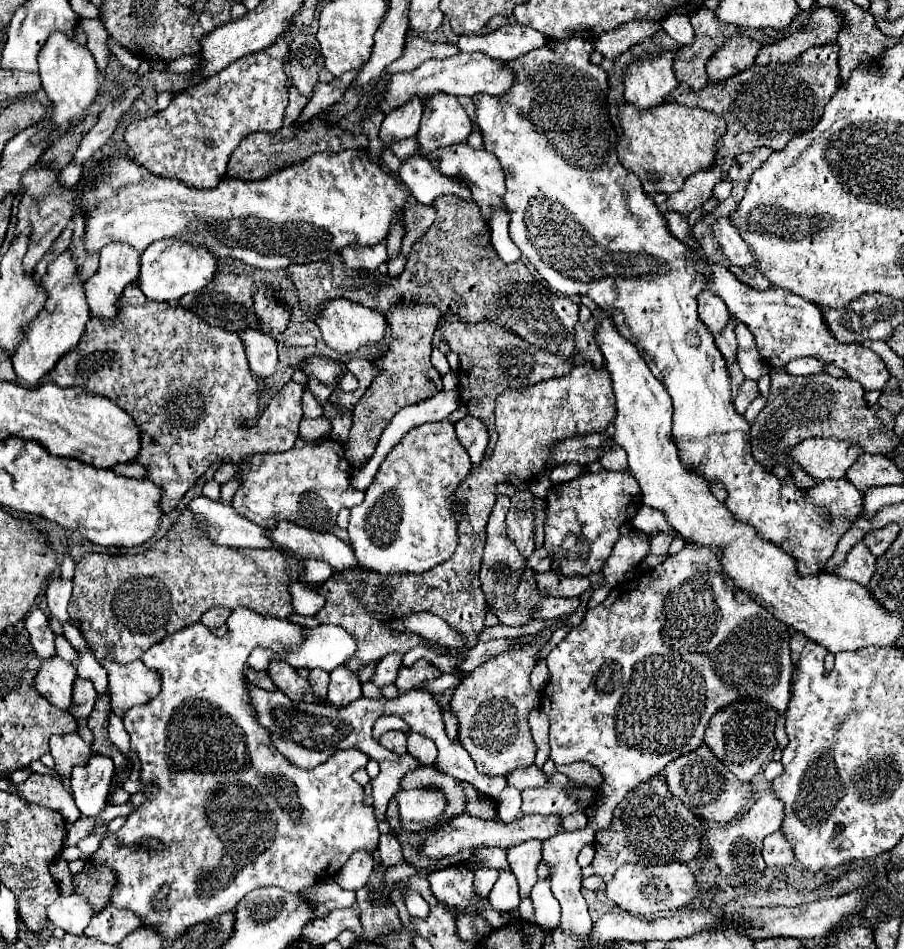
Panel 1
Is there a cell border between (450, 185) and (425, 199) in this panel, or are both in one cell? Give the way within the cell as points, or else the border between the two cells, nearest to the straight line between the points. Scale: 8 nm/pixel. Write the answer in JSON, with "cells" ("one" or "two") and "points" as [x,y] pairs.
{"cells":"one","points":[[436,186]]}

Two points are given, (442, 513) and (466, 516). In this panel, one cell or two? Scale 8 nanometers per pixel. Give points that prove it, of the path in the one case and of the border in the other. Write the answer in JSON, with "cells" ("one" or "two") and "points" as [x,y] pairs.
{"cells":"two","points":[[391,574],[406,572],[424,573],[448,561],[453,556],[458,545],[456,521],[453,513],[453,495],[456,488],[469,476],[472,464]]}

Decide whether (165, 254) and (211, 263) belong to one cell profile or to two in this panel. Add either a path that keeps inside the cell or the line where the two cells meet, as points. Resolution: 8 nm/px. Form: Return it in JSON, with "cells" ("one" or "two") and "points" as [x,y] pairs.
{"cells":"one","points":[[184,273]]}

